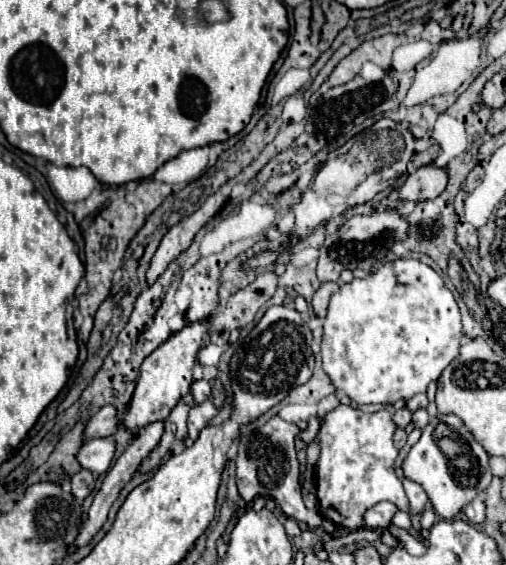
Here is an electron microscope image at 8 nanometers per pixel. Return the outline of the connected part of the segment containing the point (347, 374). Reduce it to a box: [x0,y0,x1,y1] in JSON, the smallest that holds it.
[320,258,462,404]

